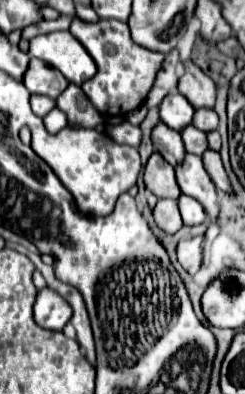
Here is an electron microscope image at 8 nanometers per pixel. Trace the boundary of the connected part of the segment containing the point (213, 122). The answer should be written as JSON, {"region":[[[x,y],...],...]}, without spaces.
{"region":[[[198,108],[198,110],[194,112],[192,124],[194,124],[198,130],[202,130],[202,132],[206,132],[206,130],[216,130],[216,128],[218,128],[218,116],[216,116],[216,112],[210,110],[210,108]]]}

